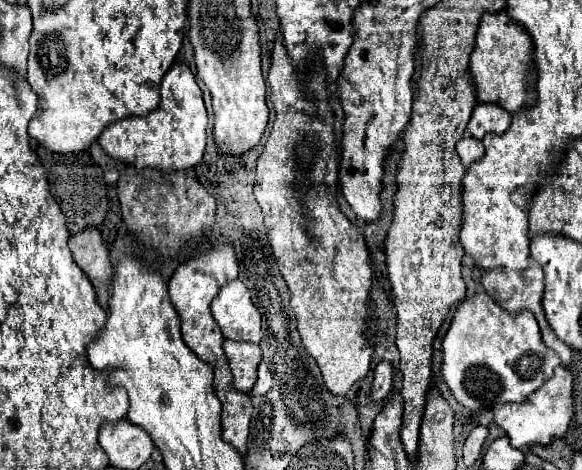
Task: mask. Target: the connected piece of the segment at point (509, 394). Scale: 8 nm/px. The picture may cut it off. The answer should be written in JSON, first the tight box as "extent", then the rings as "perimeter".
{"extent":[442,292,560,410],"perimeter":[[[486,292],[460,302],[442,340],[442,352],[442,378],[454,398],[470,410],[490,410],[498,404],[522,402],[552,378],[554,368],[560,366],[558,354],[542,342],[534,314],[528,310],[510,314]]]}

